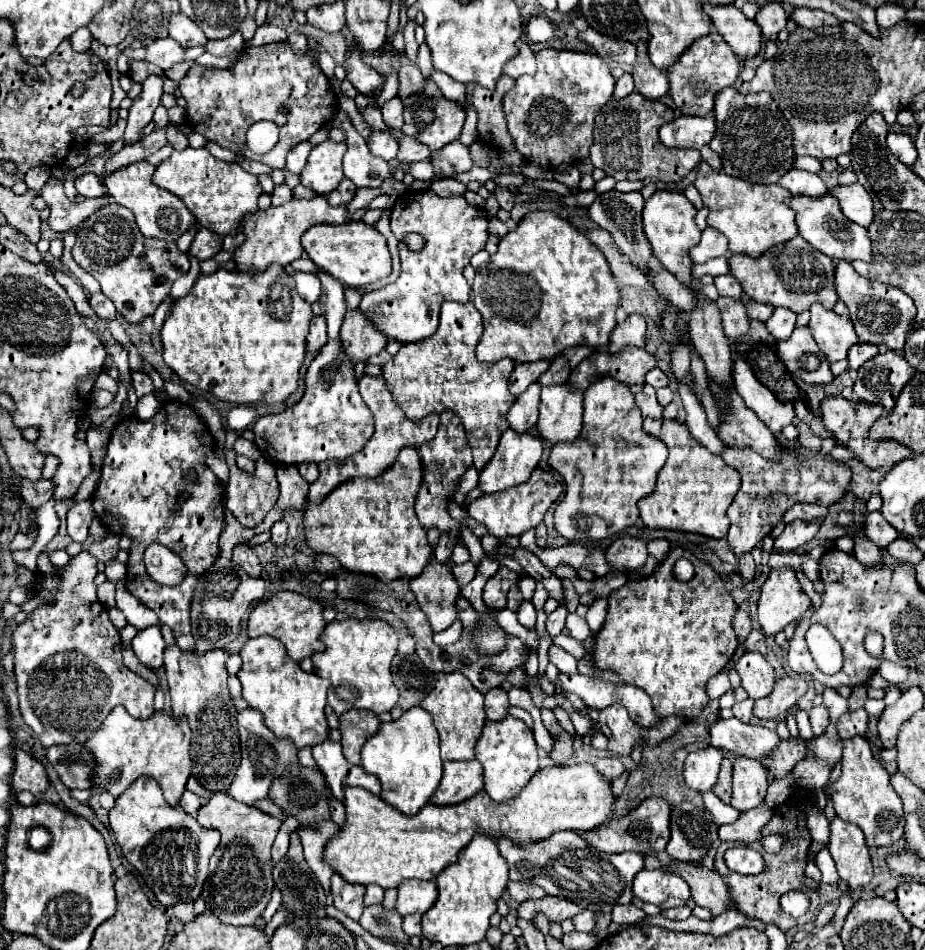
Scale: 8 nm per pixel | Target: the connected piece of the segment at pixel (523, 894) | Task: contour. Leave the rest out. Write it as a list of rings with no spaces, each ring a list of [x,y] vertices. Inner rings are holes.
[[[508,881],[508,892],[516,902],[524,902],[530,898],[540,898],[546,892],[540,886],[532,886],[532,884],[524,884],[524,882]]]

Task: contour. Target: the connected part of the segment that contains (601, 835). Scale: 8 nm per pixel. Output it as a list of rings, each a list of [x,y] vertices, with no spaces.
[[[652,796],[648,800],[644,800],[636,810],[632,810],[628,816],[612,820],[608,826],[600,828],[600,830],[592,830],[592,832],[584,832],[580,834],[590,846],[594,846],[596,850],[602,852],[626,852],[626,850],[634,850],[634,852],[662,852],[668,844],[668,836],[670,836],[670,810],[672,806],[658,796]]]

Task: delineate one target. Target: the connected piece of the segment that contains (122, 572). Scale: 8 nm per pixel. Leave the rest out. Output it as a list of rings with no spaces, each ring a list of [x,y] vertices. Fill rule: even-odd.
[[[110,560],[110,562],[106,562],[106,570],[104,572],[106,572],[108,580],[118,582],[118,580],[122,580],[126,576],[126,566],[122,562],[118,562],[118,560]]]

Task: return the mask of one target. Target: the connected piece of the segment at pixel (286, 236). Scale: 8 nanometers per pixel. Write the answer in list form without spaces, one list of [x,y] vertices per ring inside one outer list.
[[[316,196],[314,200],[290,200],[282,206],[270,206],[268,210],[256,210],[256,214],[248,216],[242,226],[242,234],[246,236],[244,244],[236,248],[234,262],[238,272],[264,272],[270,264],[288,266],[292,260],[302,256],[300,238],[302,234],[316,224],[344,224],[346,222],[346,206],[330,206],[324,196]]]

